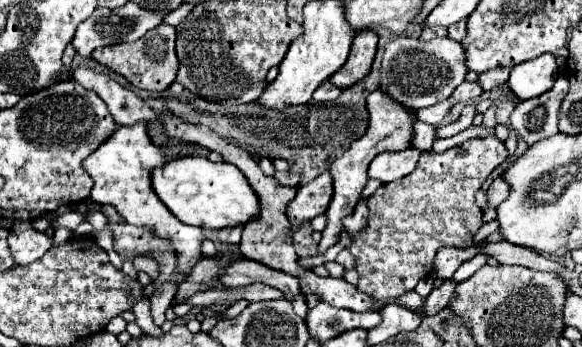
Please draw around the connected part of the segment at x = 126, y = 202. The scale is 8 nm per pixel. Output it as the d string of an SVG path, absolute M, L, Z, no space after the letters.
M135 123L131 127L121 125L113 131L111 137L107 137L85 161L83 169L93 177L95 185L91 189L91 199L95 203L111 203L117 207L117 211L125 217L127 223L139 225L139 227L151 227L151 231L157 237L167 237L173 243L173 249L177 251L177 269L175 269L175 283L179 285L183 277L189 273L193 263L201 257L201 241L205 239L205 231L201 227L189 227L181 223L163 203L157 199L153 187L151 187L151 171L153 167L159 167L165 163L165 155L159 151L157 145L153 145L147 123Z

